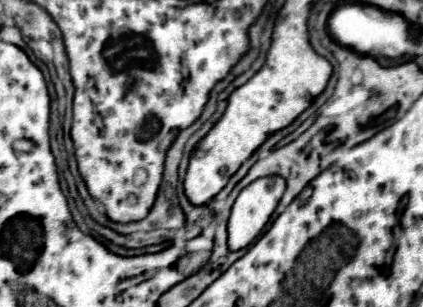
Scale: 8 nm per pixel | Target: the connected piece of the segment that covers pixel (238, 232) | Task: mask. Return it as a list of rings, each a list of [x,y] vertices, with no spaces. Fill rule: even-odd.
[[[278,175],[260,177],[242,189],[228,219],[230,251],[248,247],[260,235],[270,215],[274,213],[284,189],[286,181]]]

